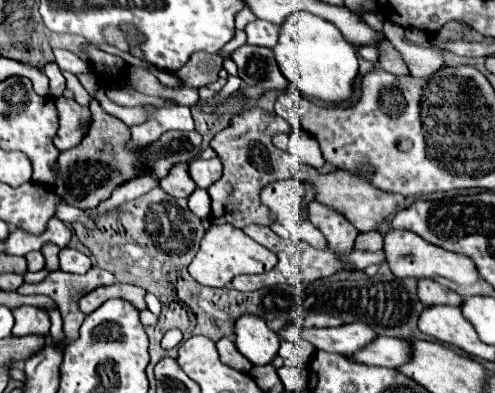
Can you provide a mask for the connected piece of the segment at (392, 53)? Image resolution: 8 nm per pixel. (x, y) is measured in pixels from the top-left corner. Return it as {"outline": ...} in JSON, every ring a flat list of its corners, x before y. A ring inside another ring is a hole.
{"outline":[[384,38,376,44,378,48,378,60,380,60,380,66,392,74,408,74,408,68,400,56,400,52]]}

